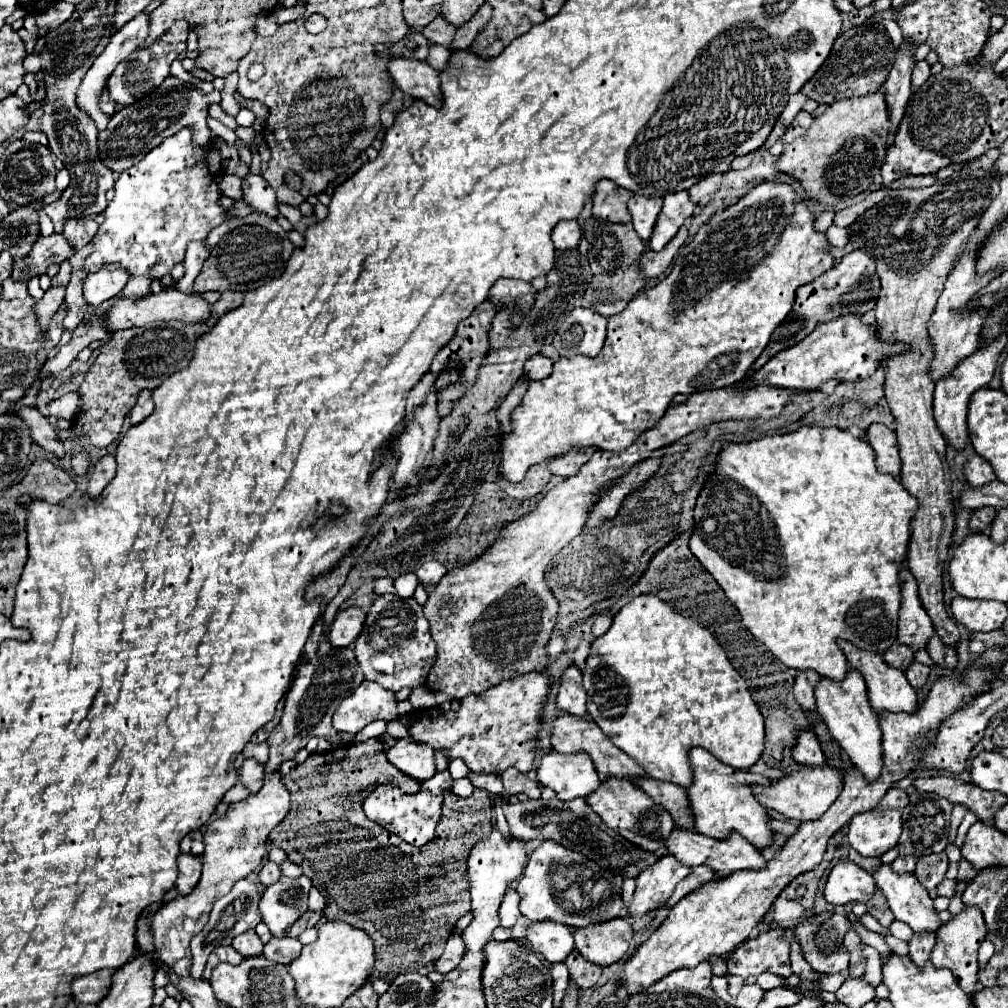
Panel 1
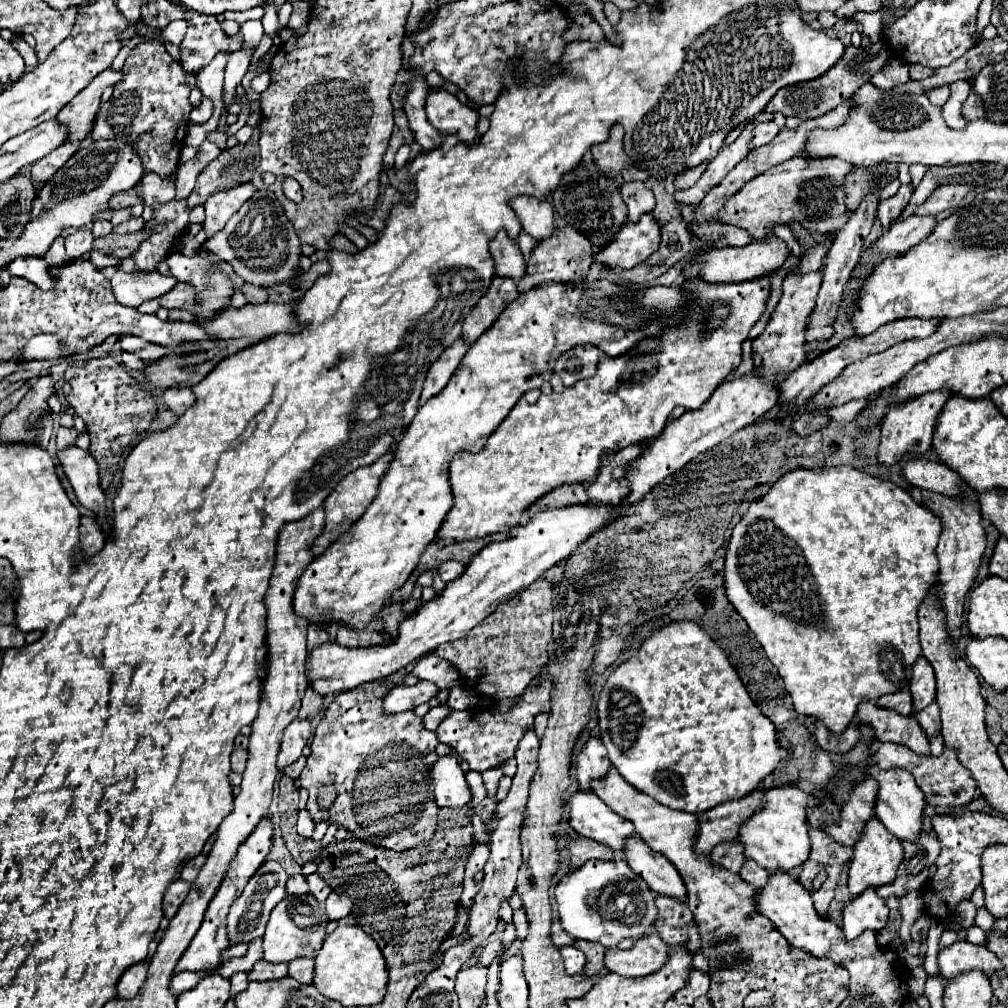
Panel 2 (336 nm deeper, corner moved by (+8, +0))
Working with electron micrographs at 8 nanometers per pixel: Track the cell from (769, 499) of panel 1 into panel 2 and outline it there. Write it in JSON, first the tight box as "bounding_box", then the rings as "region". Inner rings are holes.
{"bounding_box":[724,465,942,733],"region":[[[850,465],[842,467],[828,467],[828,469],[804,469],[798,467],[782,475],[766,495],[756,501],[750,501],[746,513],[740,517],[738,525],[732,529],[732,537],[724,557],[724,587],[726,597],[734,605],[734,609],[744,617],[750,631],[756,635],[758,643],[766,651],[766,657],[778,669],[778,675],[784,679],[784,685],[794,701],[794,709],[804,715],[814,715],[824,725],[840,733],[844,731],[856,713],[856,707],[862,699],[878,699],[884,693],[900,691],[910,683],[910,669],[914,659],[922,655],[920,641],[918,641],[918,605],[922,603],[930,585],[936,583],[938,577],[938,559],[936,559],[936,545],[942,531],[940,519],[928,511],[926,507],[918,505],[908,491],[894,485],[892,481],[884,481],[872,477],[860,469]]]}

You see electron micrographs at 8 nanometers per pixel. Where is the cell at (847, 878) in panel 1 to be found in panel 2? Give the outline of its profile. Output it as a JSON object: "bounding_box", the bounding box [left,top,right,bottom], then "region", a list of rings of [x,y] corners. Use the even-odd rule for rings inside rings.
{"bounding_box":[842,887,888,939],"region":[[[866,887],[860,895],[852,897],[842,909],[842,931],[846,939],[854,939],[864,929],[880,931],[886,925],[888,907],[884,899],[876,895],[872,887]]]}

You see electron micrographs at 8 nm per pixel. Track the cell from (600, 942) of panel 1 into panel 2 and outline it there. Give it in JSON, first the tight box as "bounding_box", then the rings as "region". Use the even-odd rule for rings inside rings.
{"bounding_box":[604,935,668,977],"region":[[[642,935],[634,941],[632,949],[608,949],[604,967],[622,977],[640,977],[658,971],[668,955],[668,945],[656,935]]]}

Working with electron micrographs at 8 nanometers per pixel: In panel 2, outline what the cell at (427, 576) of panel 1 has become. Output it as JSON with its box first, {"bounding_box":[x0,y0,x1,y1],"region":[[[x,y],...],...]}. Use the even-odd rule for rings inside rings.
{"bounding_box":[436,561,464,583],"region":[[[446,561],[442,563],[438,569],[436,569],[436,575],[448,583],[452,579],[456,579],[456,575],[460,575],[460,571],[464,571],[464,563],[458,563],[458,561]]]}

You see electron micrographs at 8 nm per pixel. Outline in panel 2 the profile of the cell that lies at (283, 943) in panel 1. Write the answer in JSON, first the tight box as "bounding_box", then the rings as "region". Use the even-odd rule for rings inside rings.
{"bounding_box":[288,957,314,983],"region":[[[298,957],[288,963],[288,975],[300,983],[312,983],[312,967],[314,967],[314,959]]]}

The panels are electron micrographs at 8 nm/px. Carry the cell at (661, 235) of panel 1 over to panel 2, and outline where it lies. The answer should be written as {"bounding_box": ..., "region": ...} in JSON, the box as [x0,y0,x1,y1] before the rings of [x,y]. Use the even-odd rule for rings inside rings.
{"bounding_box":[598,213,660,269],"region":[[[644,213],[636,223],[624,223],[616,239],[598,253],[598,261],[620,269],[636,267],[656,251],[660,235],[658,219],[652,213]]]}

